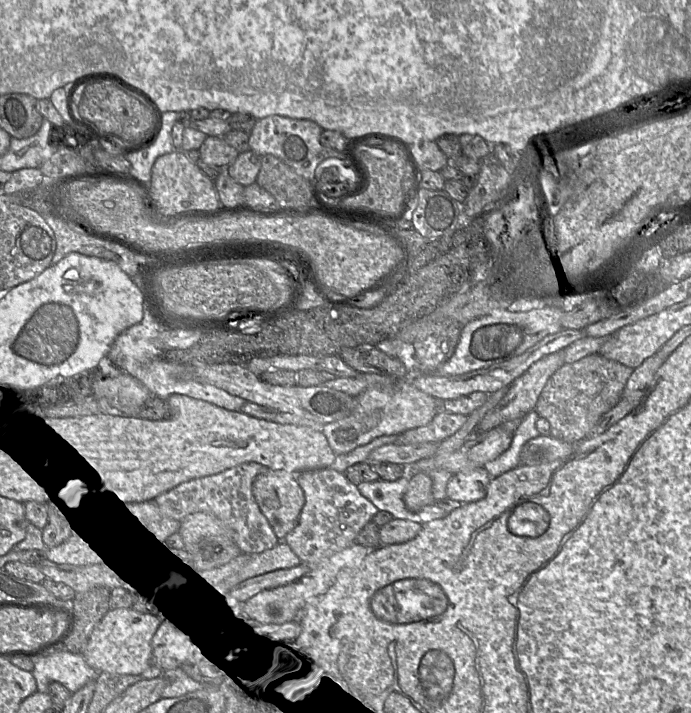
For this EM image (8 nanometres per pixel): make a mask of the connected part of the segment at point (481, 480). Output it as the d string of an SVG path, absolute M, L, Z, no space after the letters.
M484 467L452 475L446 496L461 503L476 502L485 497L491 476Z

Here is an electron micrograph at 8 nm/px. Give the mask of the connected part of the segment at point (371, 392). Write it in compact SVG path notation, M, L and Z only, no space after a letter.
M399 379L392 386L366 389L356 397L356 407L349 416L323 425L322 432L336 455L347 454L355 448L365 445L380 436L400 435L409 429L429 424L441 409L441 402L444 401L438 401L431 395L419 390L410 383L410 380Z

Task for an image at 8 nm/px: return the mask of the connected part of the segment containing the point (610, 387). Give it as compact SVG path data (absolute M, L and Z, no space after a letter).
M598 353L564 364L548 379L534 410L539 418L549 422L550 436L568 443L577 443L588 437L600 419L619 403L633 371Z

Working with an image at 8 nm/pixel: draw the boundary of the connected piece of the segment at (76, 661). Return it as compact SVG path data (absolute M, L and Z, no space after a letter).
M60 647L31 660L34 663L31 673L36 680L37 691L42 693L49 693L49 684L53 681L74 693L86 683L96 682L99 675L86 663L82 654L71 653Z

